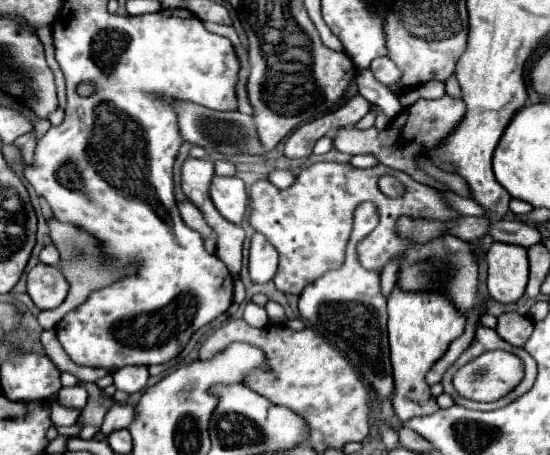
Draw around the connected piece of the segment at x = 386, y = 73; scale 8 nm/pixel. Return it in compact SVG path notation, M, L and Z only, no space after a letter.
M377 57L371 61L369 69L373 71L377 81L387 85L391 91L397 91L397 81L399 81L401 71L395 67L395 63L391 63L387 57Z

